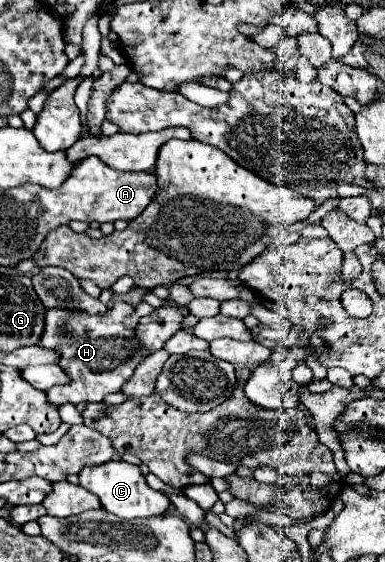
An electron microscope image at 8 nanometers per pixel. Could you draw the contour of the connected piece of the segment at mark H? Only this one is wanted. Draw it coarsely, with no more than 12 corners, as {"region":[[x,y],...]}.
{"region":[[132,305],[102,315],[46,309],[38,347],[70,383],[50,405],[98,403],[148,357],[124,325]]}

